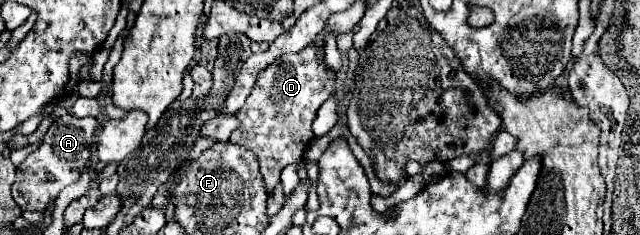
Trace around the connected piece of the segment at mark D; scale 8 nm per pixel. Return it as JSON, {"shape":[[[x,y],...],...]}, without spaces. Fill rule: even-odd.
{"shape":[[[313,45],[295,55],[283,55],[271,67],[259,73],[259,79],[247,97],[245,105],[237,111],[241,127],[231,135],[231,143],[237,143],[259,157],[261,175],[267,195],[281,183],[281,171],[303,159],[313,131],[311,125],[317,117],[321,103],[335,91],[335,81],[325,71],[325,61],[317,57]]]}

